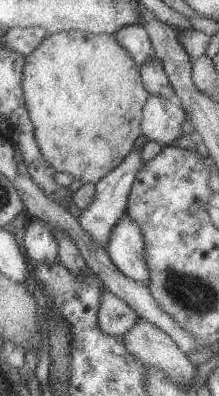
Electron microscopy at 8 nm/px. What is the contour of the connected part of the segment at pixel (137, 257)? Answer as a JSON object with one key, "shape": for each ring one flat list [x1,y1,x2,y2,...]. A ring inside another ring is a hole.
{"shape":[[127,212,117,220,117,224,109,232,109,242,105,252,115,268,125,274,129,280,137,280,141,284,149,284,149,270,143,254,143,234,139,224,127,216]]}

